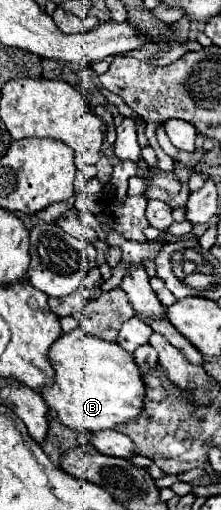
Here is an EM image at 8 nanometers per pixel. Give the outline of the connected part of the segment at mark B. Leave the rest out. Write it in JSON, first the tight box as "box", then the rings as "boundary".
{"box":[42,327,146,433],"boundary":[[[76,327],[52,345],[50,363],[56,371],[56,381],[52,387],[42,391],[42,397],[66,427],[98,433],[118,429],[140,415],[146,397],[146,383],[134,363],[134,357],[126,349],[120,349],[118,343],[86,335]]]}

